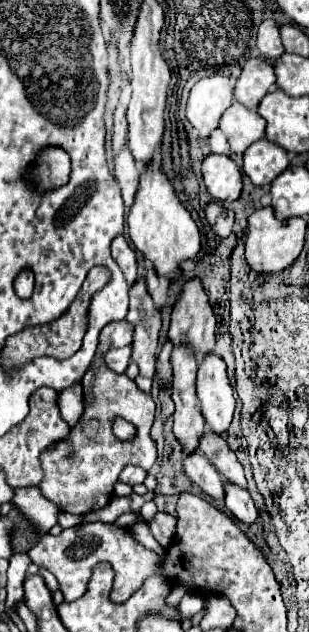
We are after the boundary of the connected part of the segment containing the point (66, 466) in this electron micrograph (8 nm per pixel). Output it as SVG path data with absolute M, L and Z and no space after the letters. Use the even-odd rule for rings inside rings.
M113 321L101 331L97 353L91 361L91 367L83 375L83 383L81 383L85 411L77 421L77 425L71 429L69 437L53 443L40 456L43 479L37 487L41 495L53 501L61 511L73 515L85 515L103 509L109 503L113 493L113 483L117 481L125 465L129 463L141 465L148 472L157 459L157 449L150 436L156 410L151 395L139 391L135 381L131 381L127 375L113 373L103 363L105 351L131 345L133 341L131 337L133 337L133 325L129 321ZM115 417L123 417L135 426L137 435L133 441L121 441L115 437L112 432ZM143 455L147 455L145 463L143 463Z

